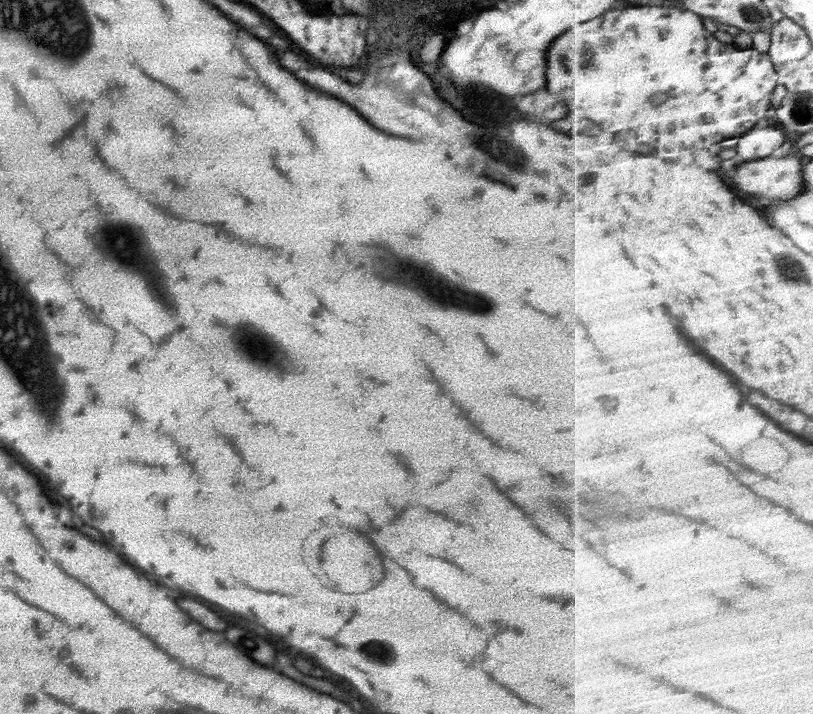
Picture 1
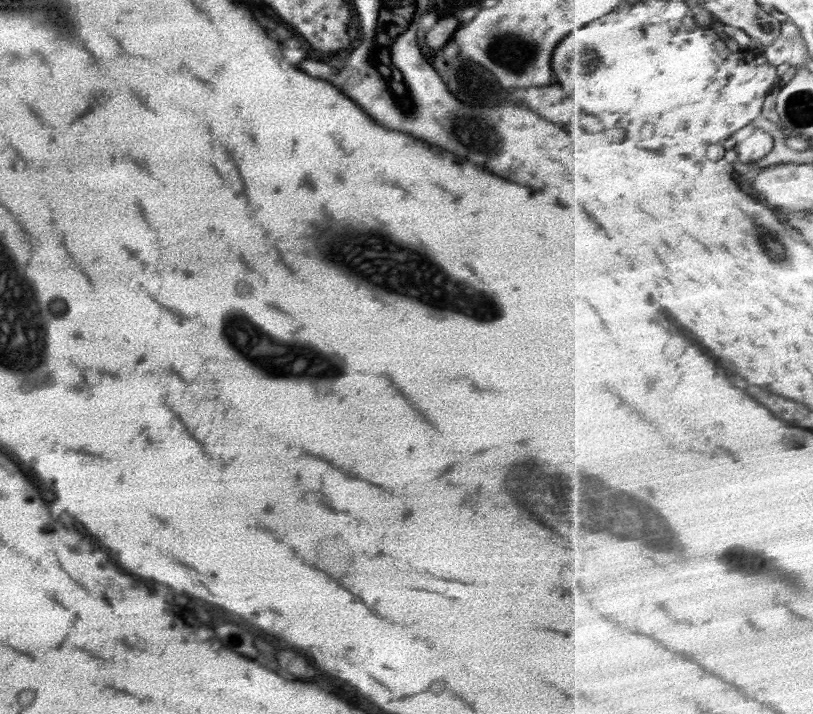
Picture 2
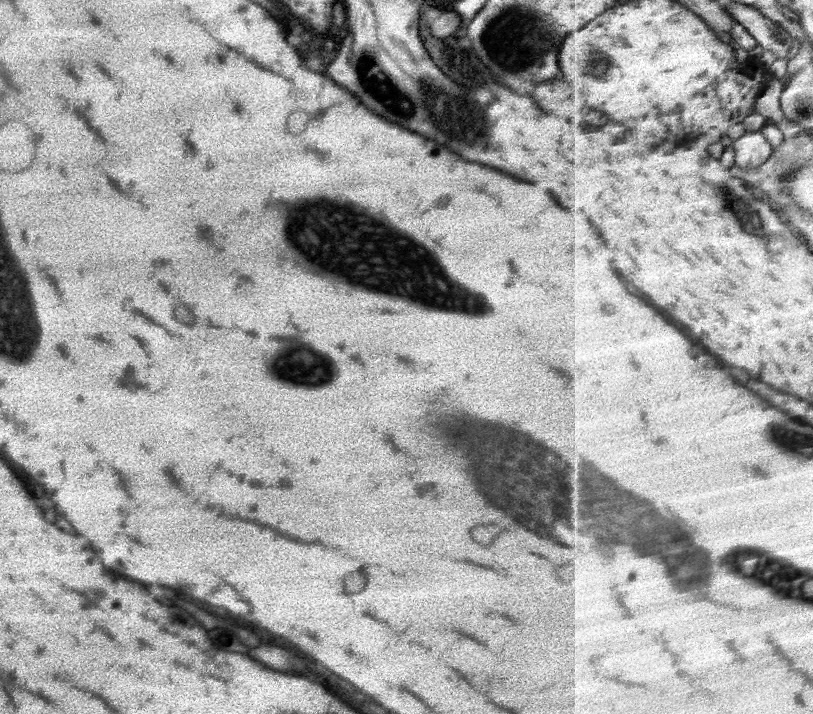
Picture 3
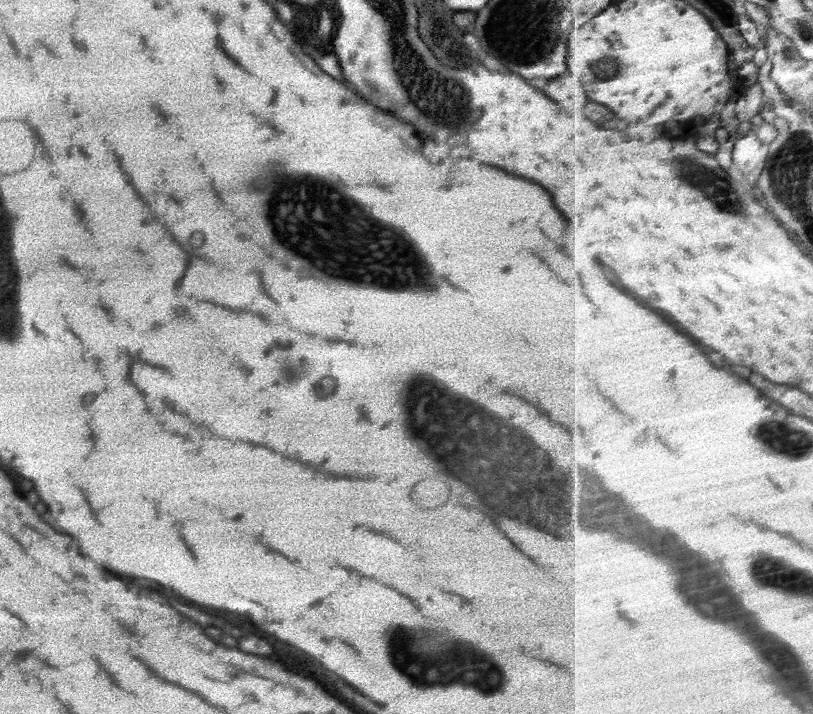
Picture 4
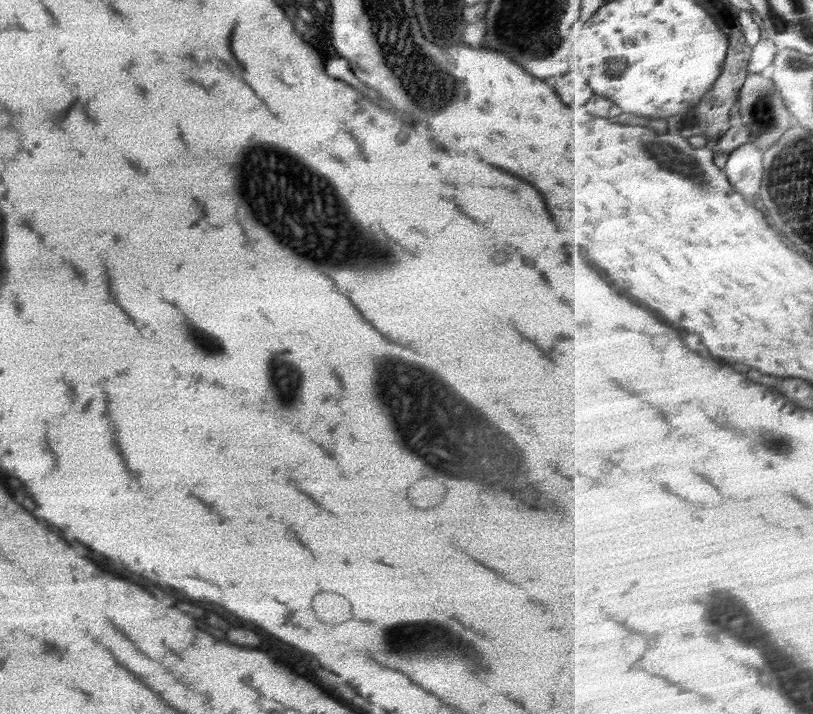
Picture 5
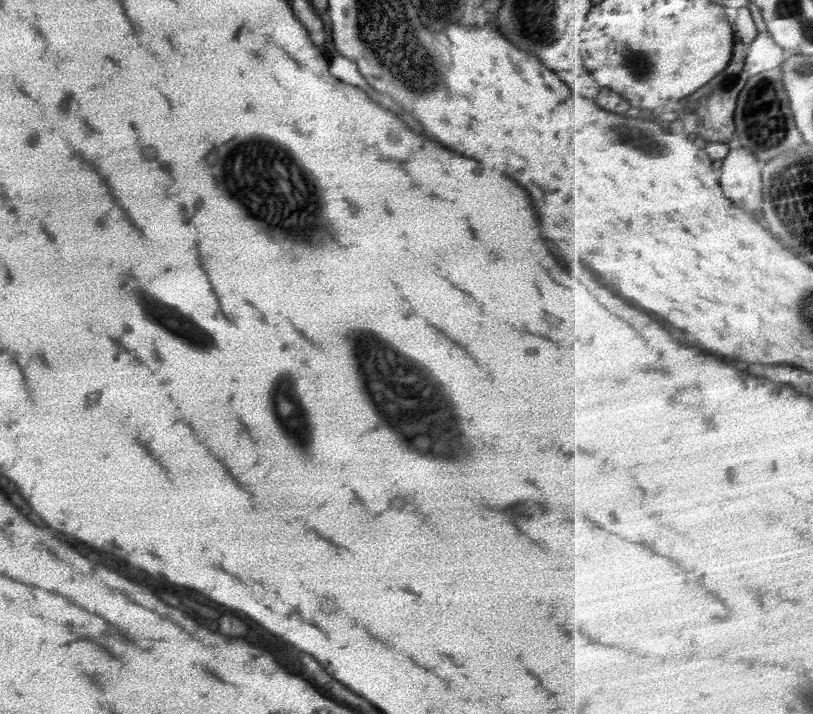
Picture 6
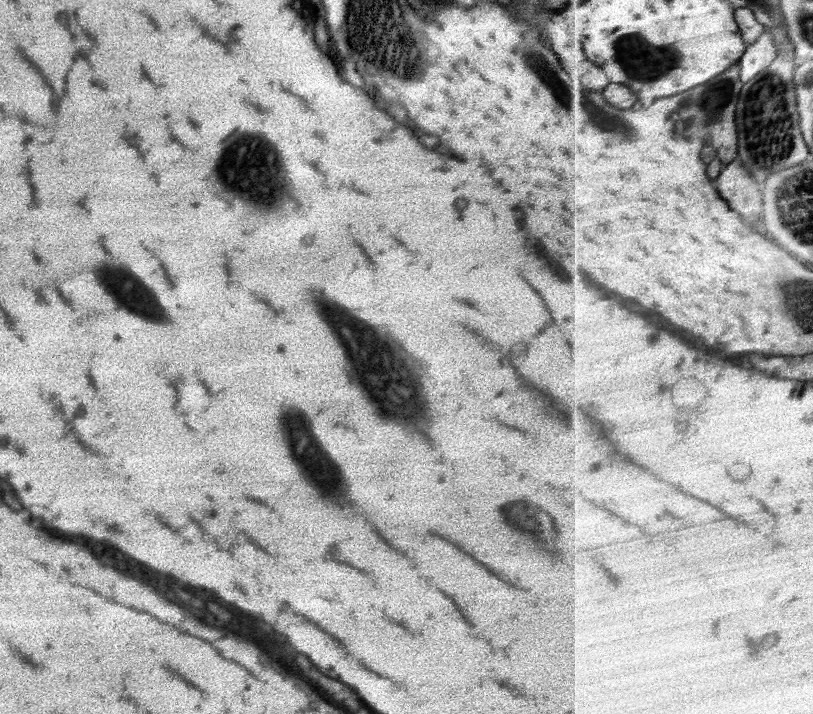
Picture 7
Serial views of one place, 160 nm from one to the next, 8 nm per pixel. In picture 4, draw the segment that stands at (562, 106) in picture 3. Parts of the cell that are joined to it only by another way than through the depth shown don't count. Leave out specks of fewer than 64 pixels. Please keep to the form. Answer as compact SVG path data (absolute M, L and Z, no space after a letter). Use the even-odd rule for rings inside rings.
M564 74L559 77L555 77L554 80L550 80L542 92L546 96L550 96L554 102L562 104L564 108L568 110L574 110L574 108L584 108L586 104L590 103L590 96L584 88L584 82L580 78L580 82L574 82L574 78L566 78Z

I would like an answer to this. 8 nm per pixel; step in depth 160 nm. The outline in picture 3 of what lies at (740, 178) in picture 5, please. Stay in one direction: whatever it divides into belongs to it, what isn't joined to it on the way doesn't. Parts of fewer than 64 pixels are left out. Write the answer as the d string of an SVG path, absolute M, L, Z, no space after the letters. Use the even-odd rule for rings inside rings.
M746 132L733 143L736 150L736 166L739 169L754 170L771 159L774 146L768 142L764 132Z

